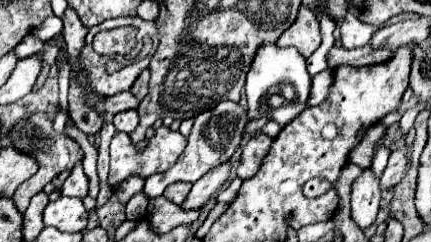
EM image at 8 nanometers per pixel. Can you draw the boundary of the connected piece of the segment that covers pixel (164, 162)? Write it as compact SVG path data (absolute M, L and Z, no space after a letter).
M166 126L156 128L154 138L150 140L150 144L146 146L144 152L136 152L130 136L124 134L124 132L118 132L110 142L110 180L108 182L114 186L114 184L126 180L132 174L148 178L148 176L152 176L156 172L164 172L178 160L178 156L184 152L184 148L186 148L186 138L180 132L172 132Z

